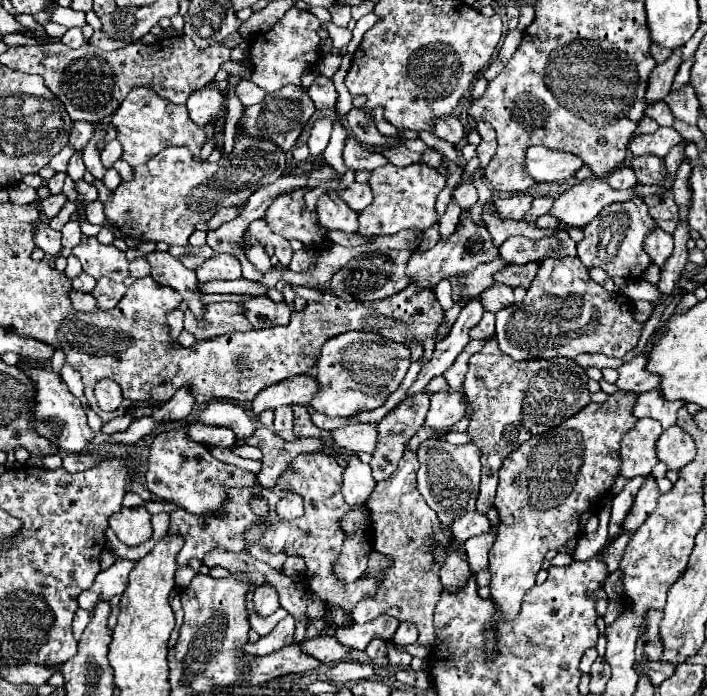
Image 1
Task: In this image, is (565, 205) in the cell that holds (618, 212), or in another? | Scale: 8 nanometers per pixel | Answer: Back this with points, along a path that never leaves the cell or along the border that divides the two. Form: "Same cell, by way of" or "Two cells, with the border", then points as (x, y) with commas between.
Two cells, with the border (582, 228), (585, 228), (591, 221), (594, 221), (595, 217), (598, 217), (598, 214), (607, 205), (628, 201), (634, 197)

